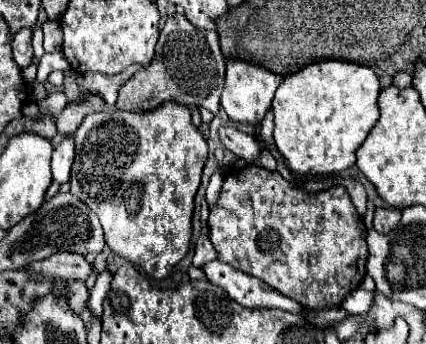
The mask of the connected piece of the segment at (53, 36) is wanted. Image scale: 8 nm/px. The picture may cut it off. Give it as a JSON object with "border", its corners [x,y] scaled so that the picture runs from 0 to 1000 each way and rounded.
{"border":[[[108,58],[99,70],[99,87],[103,87],[103,145],[108,151],[141,145],[141,134],[146,134],[146,87],[141,87],[141,70],[136,64],[122,64],[122,58]]]}

